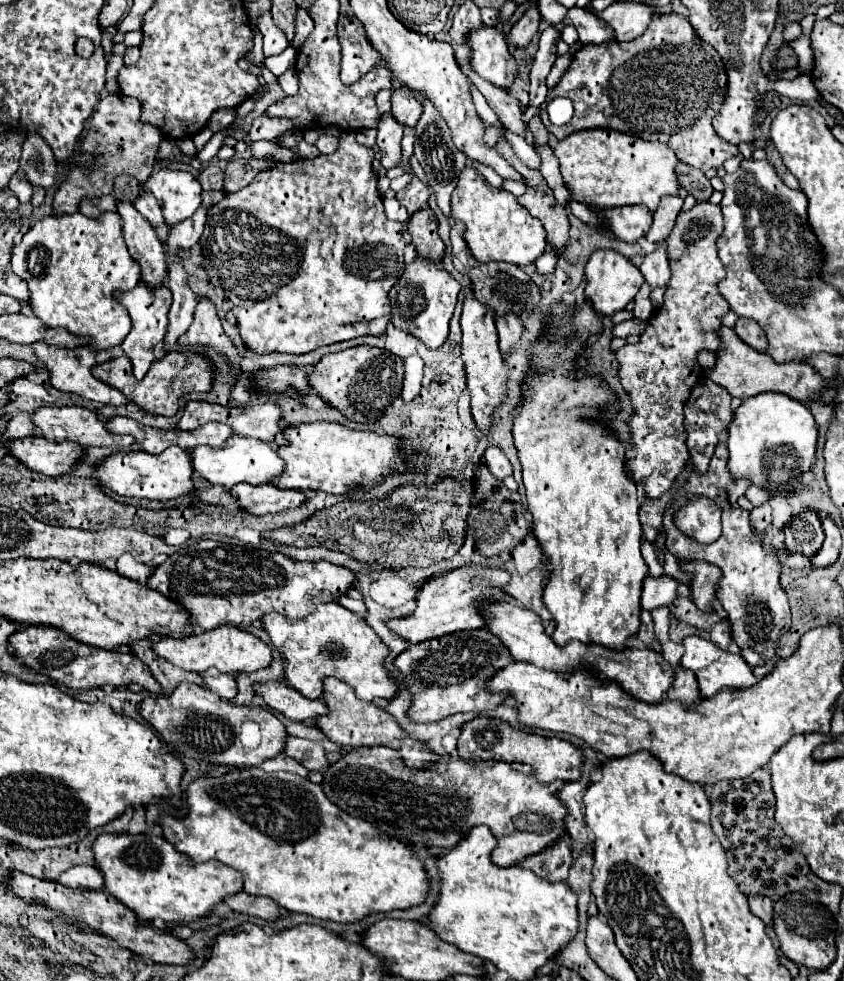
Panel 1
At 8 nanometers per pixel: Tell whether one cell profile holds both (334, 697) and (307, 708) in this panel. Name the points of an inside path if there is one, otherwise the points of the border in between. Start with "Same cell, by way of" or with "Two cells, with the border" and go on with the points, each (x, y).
Two cells, with the border (313, 721), (318, 716), (326, 715), (329, 712), (326, 703), (321, 699)

